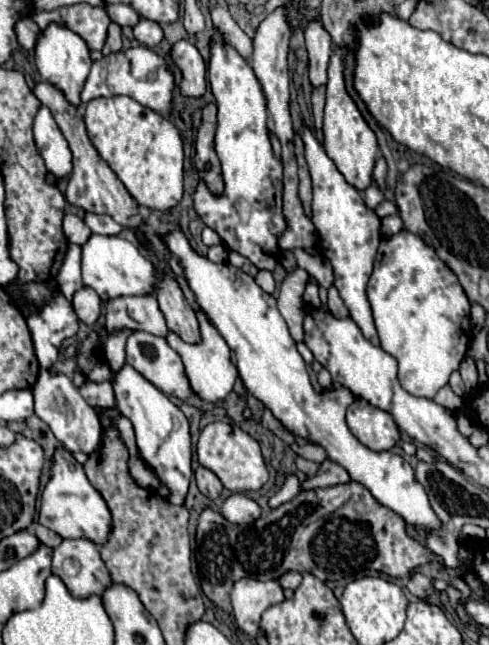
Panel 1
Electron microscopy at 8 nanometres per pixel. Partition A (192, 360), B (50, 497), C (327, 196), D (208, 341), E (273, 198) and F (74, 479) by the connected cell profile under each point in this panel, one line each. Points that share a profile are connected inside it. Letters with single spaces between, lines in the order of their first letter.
A D
B F
C
E

